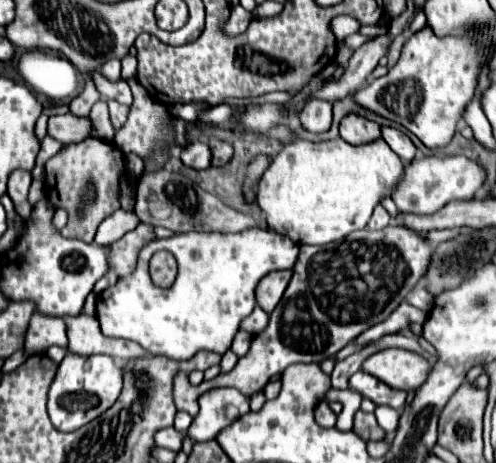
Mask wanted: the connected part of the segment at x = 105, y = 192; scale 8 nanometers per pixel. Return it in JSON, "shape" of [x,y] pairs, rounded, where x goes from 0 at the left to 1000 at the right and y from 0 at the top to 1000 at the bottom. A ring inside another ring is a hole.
{"shape":[[[173,298],[157,311],[137,311],[121,333],[101,341],[89,359],[93,367],[93,423],[113,449],[129,449],[137,458],[137,479],[121,497],[125,510],[133,514],[161,514],[169,523],[185,523],[198,484],[218,471],[226,458],[242,449],[238,441],[238,384],[242,384],[242,363],[246,363],[246,333],[238,328],[234,315],[222,307],[198,302],[198,298]],[[185,393],[194,402],[194,436],[177,449],[177,458],[157,475],[153,467],[153,436],[157,419],[169,397]]]}

